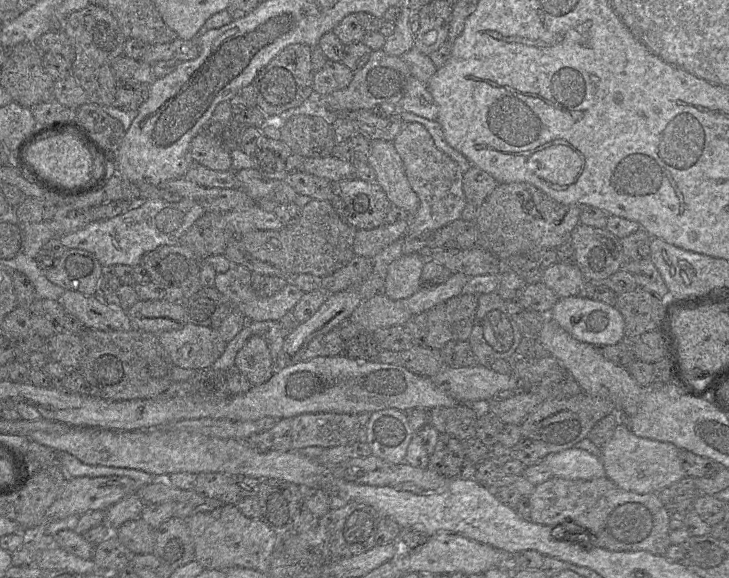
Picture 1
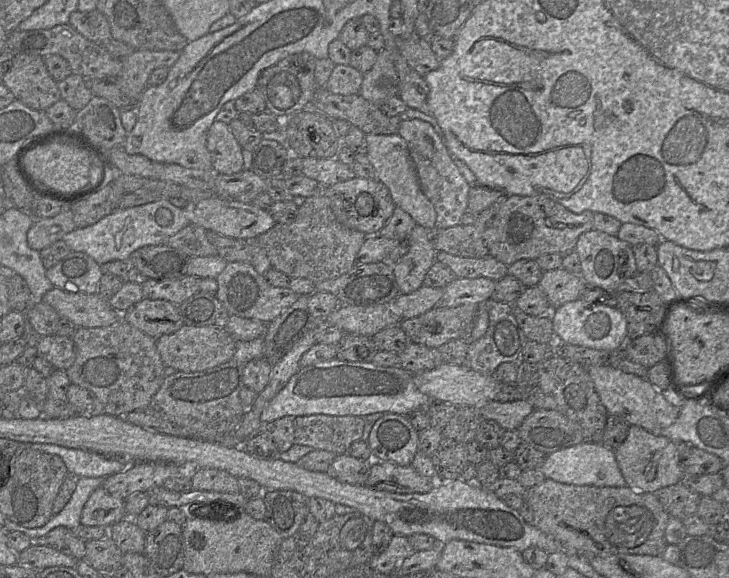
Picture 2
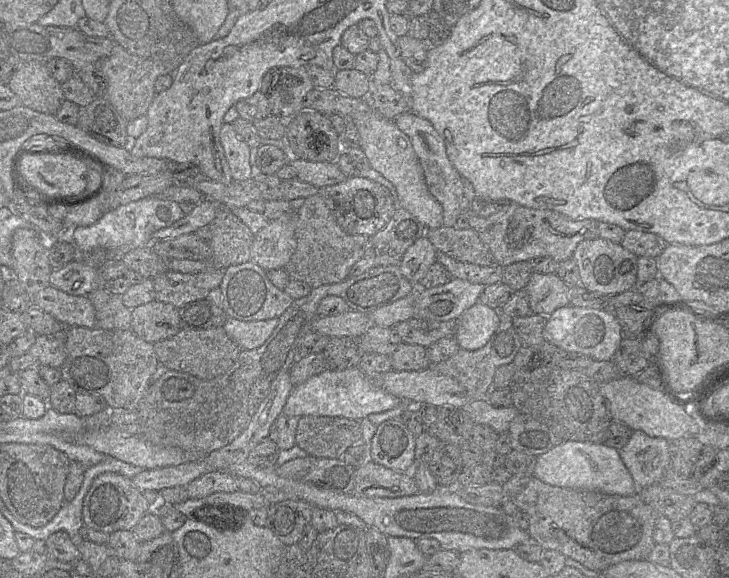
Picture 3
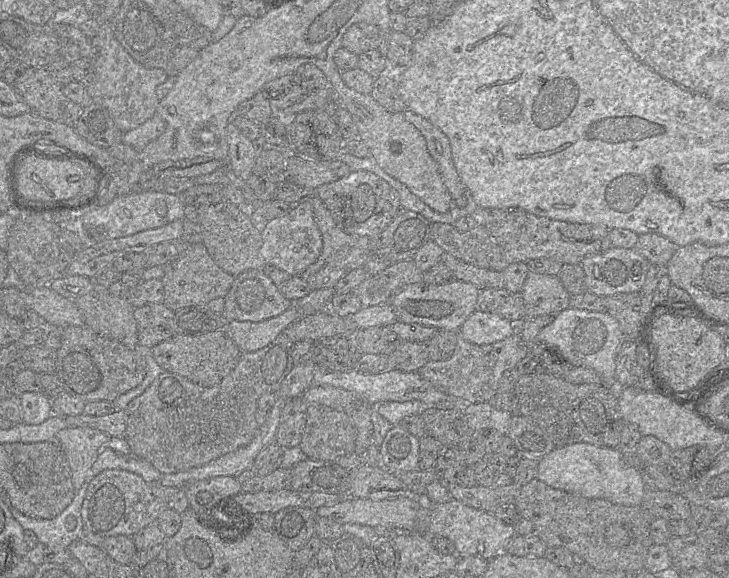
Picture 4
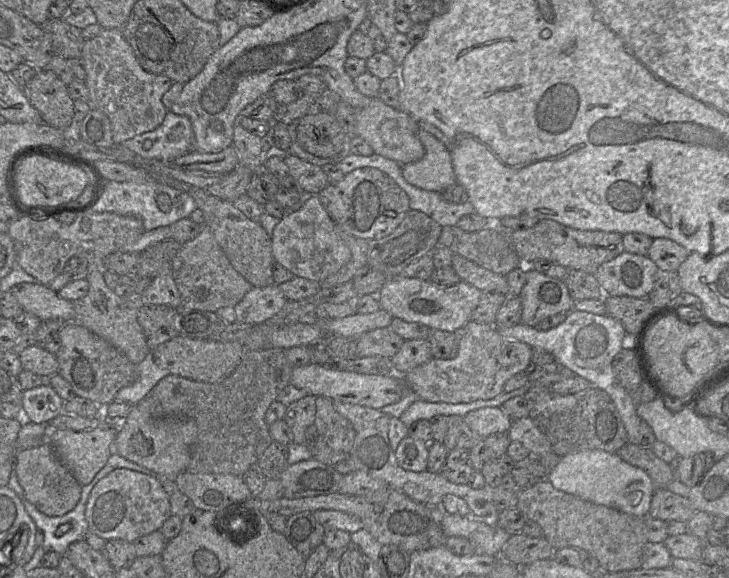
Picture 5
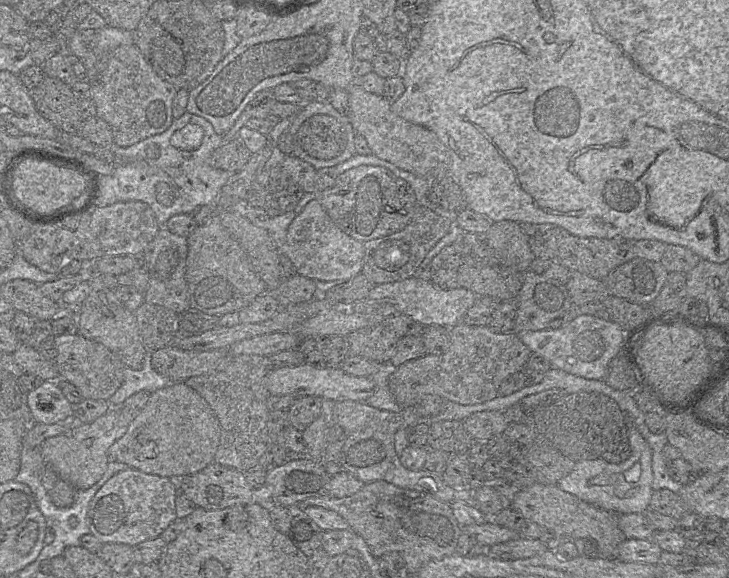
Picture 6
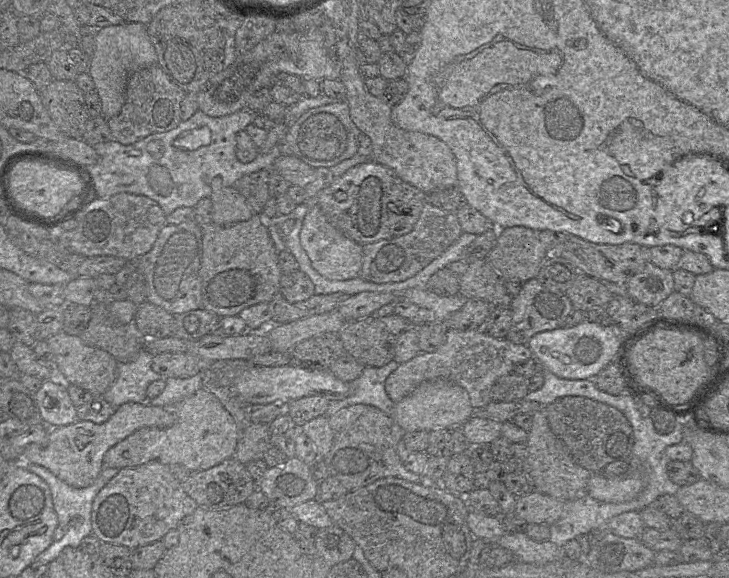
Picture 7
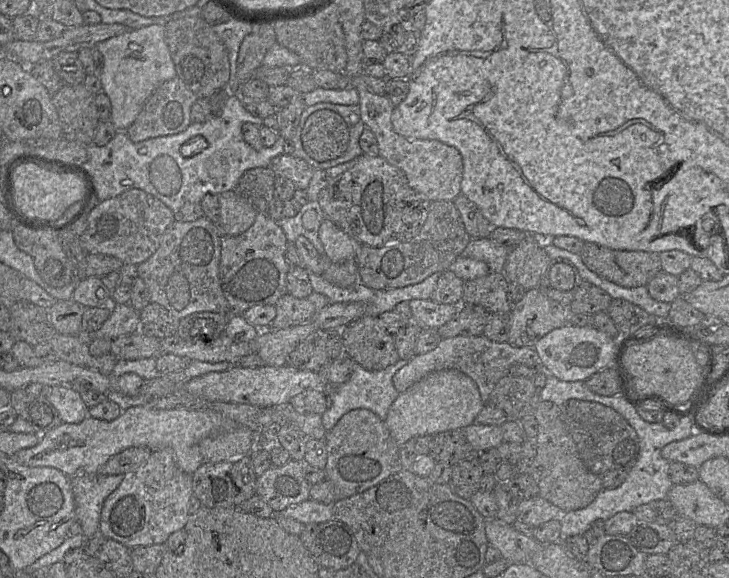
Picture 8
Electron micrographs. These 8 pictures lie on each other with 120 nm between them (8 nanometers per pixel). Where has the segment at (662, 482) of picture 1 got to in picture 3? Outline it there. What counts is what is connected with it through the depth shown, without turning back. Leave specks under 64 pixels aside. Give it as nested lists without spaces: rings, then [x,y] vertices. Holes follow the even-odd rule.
[[[635,430],[619,453],[638,488],[660,484],[670,470],[669,441],[664,438]]]

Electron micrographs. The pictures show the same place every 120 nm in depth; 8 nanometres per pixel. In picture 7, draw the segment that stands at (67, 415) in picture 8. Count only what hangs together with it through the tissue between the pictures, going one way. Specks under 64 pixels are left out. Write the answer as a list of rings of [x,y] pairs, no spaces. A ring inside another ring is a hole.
[[[58,376],[42,382],[35,398],[43,419],[49,428],[66,426],[77,421],[77,408],[68,394],[67,384]]]

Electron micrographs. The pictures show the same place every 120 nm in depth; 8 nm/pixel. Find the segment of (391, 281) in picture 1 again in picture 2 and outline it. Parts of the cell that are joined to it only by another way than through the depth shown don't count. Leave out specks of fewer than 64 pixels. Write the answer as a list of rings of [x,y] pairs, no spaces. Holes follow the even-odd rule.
[[[416,225],[408,237],[409,250],[398,262],[391,263],[401,294],[409,294],[423,286],[423,280],[436,261],[432,231]]]

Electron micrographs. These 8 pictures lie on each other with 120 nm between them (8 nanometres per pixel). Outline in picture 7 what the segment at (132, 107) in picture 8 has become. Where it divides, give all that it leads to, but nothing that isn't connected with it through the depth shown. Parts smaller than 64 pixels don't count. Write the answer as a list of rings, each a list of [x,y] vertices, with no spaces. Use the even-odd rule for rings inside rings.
[[[125,22],[95,30],[95,50],[90,57],[88,74],[101,101],[102,117],[108,120],[120,113],[128,76],[135,70],[151,65],[157,65],[157,55],[147,33],[147,25]]]

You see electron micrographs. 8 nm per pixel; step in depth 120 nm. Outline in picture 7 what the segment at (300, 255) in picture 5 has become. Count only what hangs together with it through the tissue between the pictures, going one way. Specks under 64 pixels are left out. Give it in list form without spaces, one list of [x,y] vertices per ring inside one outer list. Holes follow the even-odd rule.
[[[312,204],[303,219],[300,244],[307,253],[312,267],[323,277],[330,280],[349,280],[359,277],[363,264],[363,246],[336,229],[317,204]]]

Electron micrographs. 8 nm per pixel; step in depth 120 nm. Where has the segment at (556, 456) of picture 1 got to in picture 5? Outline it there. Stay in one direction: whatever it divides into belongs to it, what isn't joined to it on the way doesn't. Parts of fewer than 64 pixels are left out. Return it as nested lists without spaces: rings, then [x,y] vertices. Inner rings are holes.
[[[600,449],[583,450],[561,457],[546,479],[560,491],[637,517],[648,516],[655,490],[652,479],[643,469],[625,462],[617,453]]]

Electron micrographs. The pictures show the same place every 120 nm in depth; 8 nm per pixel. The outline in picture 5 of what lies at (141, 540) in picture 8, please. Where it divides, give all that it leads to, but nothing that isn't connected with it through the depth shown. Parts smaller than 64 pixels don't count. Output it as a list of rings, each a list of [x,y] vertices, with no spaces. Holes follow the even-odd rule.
[[[117,468],[93,487],[85,508],[89,531],[108,541],[122,539],[132,543],[137,538],[160,530],[171,515],[169,495],[157,477],[125,468]]]

